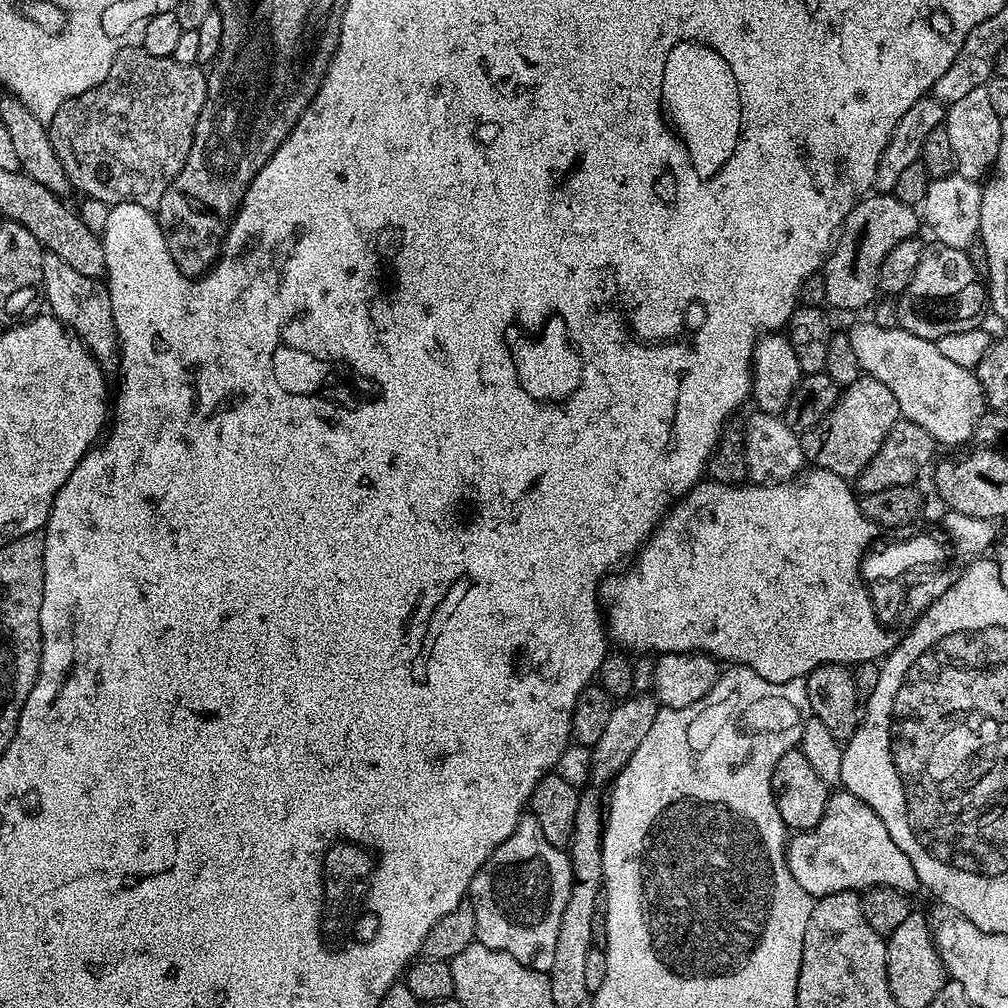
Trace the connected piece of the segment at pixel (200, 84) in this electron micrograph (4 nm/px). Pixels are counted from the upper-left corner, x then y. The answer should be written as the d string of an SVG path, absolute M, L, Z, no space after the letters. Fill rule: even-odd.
M139 46L127 48L126 50L118 50L118 54L112 59L110 74L107 78L98 86L94 86L74 98L62 102L62 106L58 106L54 118L47 121L48 137L54 146L54 152L58 154L58 160L62 162L62 168L66 170L69 185L73 189L77 188L78 191L85 192L83 195L87 199L100 200L103 204L109 206L113 204L137 204L149 210L159 209L166 190L174 182L174 178L182 170L182 166L190 154L194 130L196 129L198 118L202 114L202 106L206 102L207 93L208 77L203 67L197 66L196 64L183 64L172 59L171 56L146 54L146 50Z

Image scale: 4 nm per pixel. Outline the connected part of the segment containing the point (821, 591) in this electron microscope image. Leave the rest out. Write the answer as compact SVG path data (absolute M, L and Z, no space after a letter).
M813 467L808 471L795 482L782 484L719 484L711 478L701 479L700 483L695 484L681 500L672 505L648 543L636 553L632 562L636 564L629 563L628 572L620 570L601 580L598 596L606 609L606 631L609 637L615 643L617 640L624 648L633 648L636 654L705 652L707 656L716 657L717 661L729 660L729 665L754 670L770 682L804 680L823 664L855 666L871 660L883 661L889 652L896 649L898 636L897 633L890 632L892 630L881 624L877 618L871 595L868 593L868 585L860 572L860 562L864 553L873 547L876 540L874 538L878 535L877 526L870 522L870 518L864 516L864 511L860 509L860 500L849 481L843 480L838 474L830 474L830 470Z

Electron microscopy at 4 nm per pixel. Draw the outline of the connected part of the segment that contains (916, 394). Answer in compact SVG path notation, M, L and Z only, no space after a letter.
M871 322L856 324L847 333L850 344L854 346L854 354L858 354L861 373L878 378L894 394L898 402L898 410L903 419L914 422L935 438L937 445L962 444L971 436L977 435L978 429L986 415L986 397L984 386L979 376L970 368L957 366L949 362L938 351L936 341L918 338L918 334L910 334L902 327L887 328Z

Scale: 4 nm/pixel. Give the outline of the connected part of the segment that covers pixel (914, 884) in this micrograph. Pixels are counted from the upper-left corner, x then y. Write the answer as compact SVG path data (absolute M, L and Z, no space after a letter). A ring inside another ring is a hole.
M836 791L828 797L822 822L805 832L796 832L793 840L791 837L787 841L788 865L794 882L814 898L870 888L897 888L905 894L919 889L921 882L910 858L894 846L894 838L882 826L882 818L854 794Z

